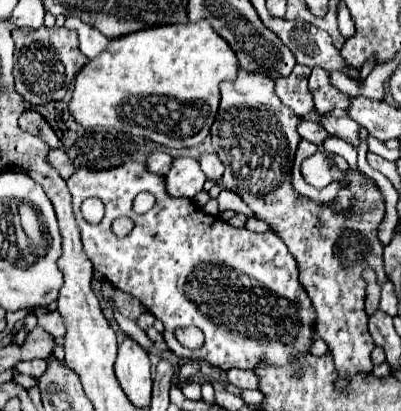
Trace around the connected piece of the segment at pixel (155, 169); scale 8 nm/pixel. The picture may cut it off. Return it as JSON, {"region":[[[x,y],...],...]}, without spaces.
{"region":[[[158,151],[146,159],[146,169],[156,175],[166,175],[170,171],[170,165],[172,165],[172,157],[168,153]]]}

